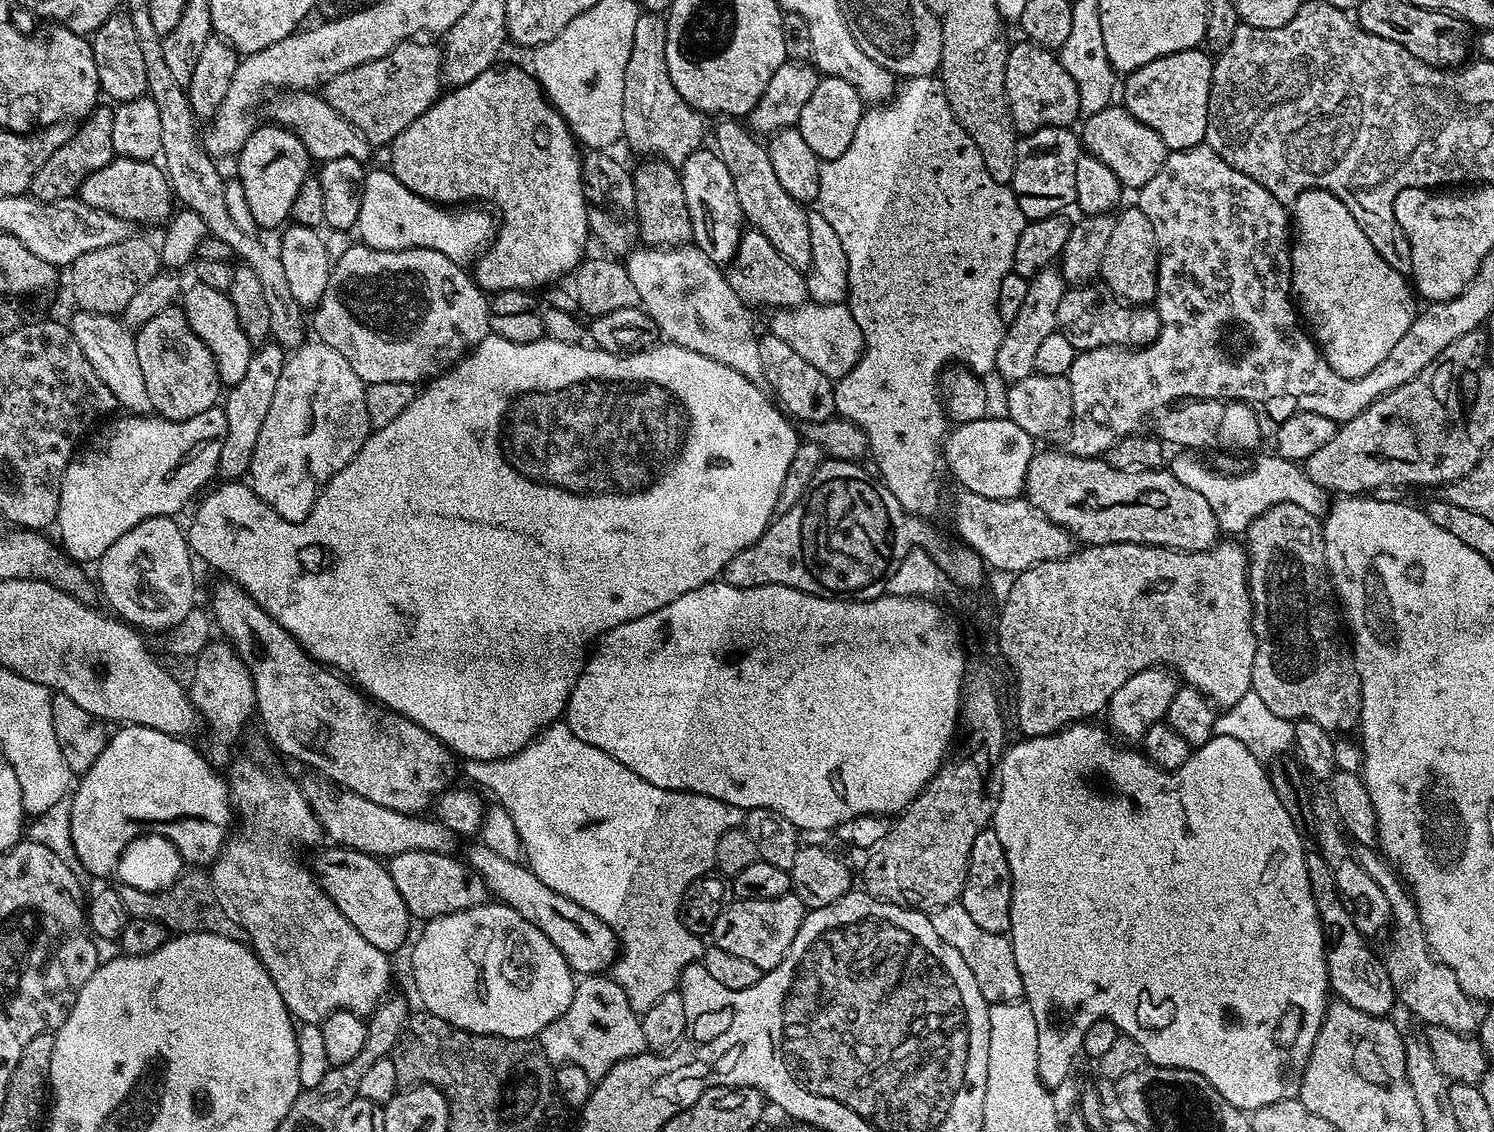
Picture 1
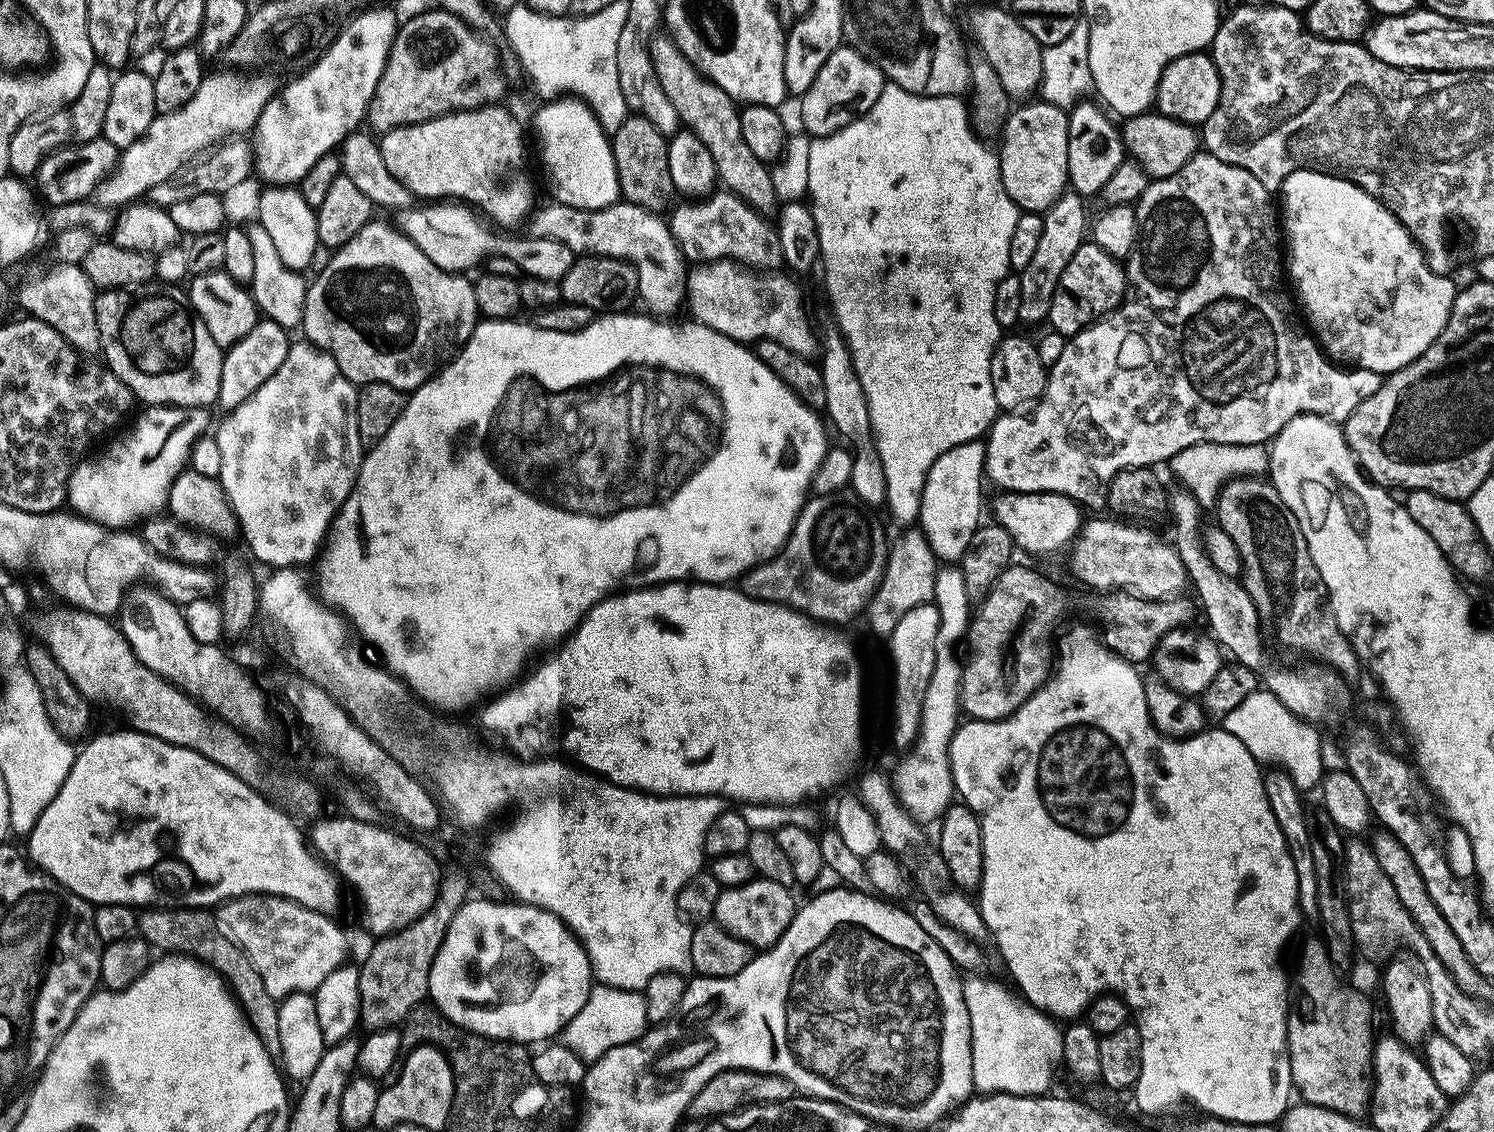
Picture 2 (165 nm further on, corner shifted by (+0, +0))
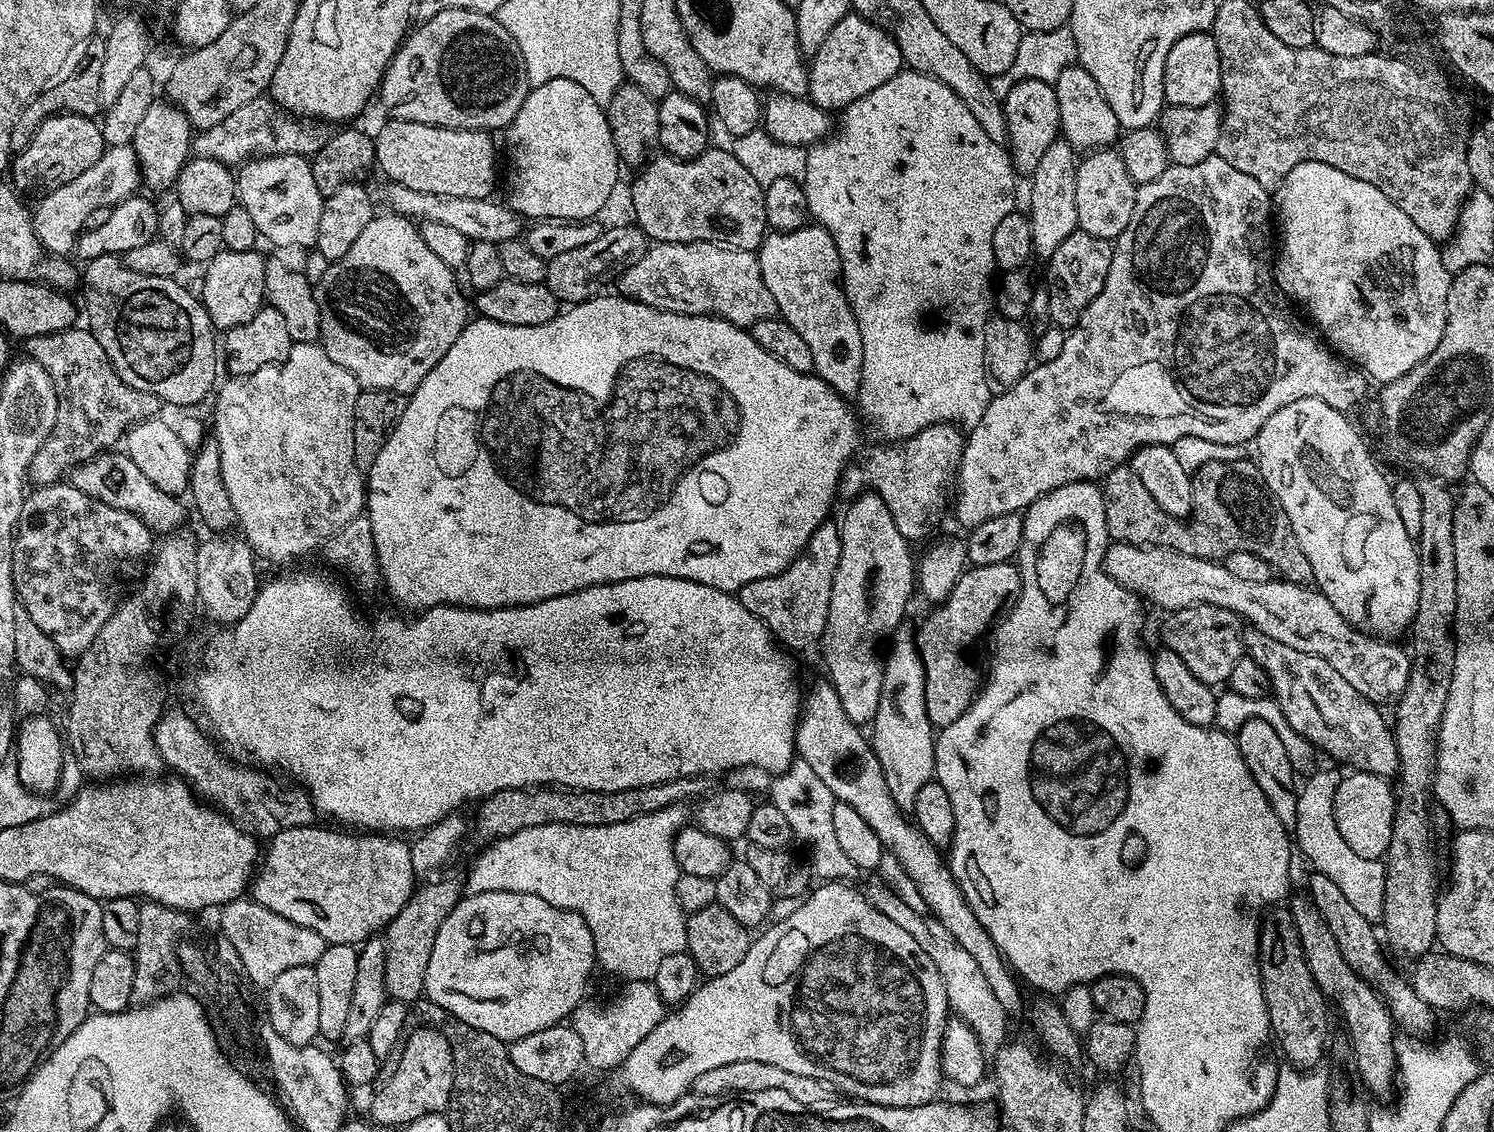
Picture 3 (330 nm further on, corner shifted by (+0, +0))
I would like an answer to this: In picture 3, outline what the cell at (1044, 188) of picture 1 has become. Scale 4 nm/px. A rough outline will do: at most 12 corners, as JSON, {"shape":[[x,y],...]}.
{"shape":[[1024,78],[1007,89],[1007,147],[1033,174],[1061,135],[1056,89]]}

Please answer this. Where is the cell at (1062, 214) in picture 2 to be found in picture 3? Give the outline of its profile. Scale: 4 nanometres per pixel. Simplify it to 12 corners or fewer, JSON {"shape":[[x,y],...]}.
{"shape":[[1058,138],[1032,180],[1032,251],[1047,262],[1077,231],[1072,147]]}

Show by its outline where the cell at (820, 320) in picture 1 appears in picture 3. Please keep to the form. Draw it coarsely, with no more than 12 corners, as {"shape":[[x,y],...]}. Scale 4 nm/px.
{"shape":[[656,242],[621,297],[751,329],[777,315],[756,252]]}

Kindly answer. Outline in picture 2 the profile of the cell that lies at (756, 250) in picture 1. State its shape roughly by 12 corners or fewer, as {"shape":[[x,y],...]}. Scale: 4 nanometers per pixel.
{"shape":[[733,192],[671,209],[689,261],[785,267],[779,231]]}

